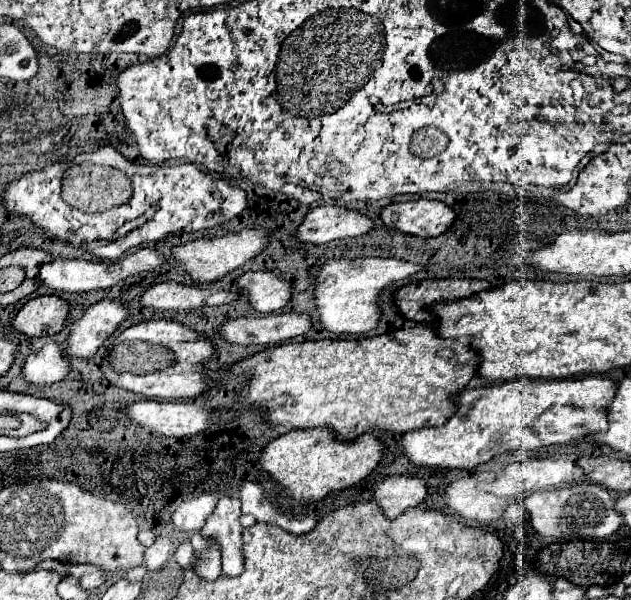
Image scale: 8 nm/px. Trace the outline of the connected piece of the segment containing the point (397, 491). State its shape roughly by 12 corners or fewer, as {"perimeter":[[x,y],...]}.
{"perimeter":[[387,477],[373,489],[389,519],[421,503],[421,479]]}

